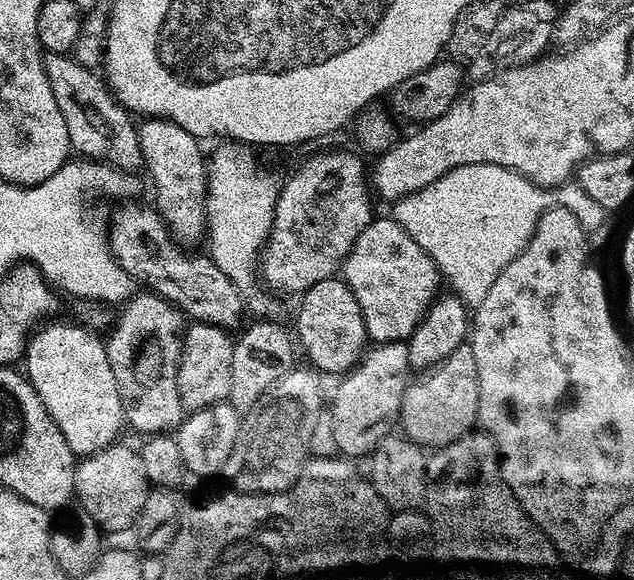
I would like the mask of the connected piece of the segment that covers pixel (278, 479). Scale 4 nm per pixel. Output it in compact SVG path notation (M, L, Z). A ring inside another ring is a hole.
M302 364L294 370L285 368L270 381L264 390L256 395L257 398L249 406L249 411L240 415L235 440L227 452L219 469L220 476L226 478L228 485L244 494L277 494L280 490L288 490L301 471L303 455L307 450L307 429L305 417L316 408L321 400L322 375L318 371Z

